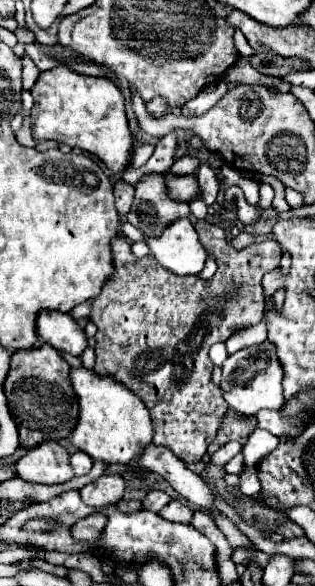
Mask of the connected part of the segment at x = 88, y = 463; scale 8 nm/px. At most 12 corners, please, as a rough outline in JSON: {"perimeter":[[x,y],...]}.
{"perimeter":[[85,452],[71,456],[75,476],[91,470],[93,460]]}

